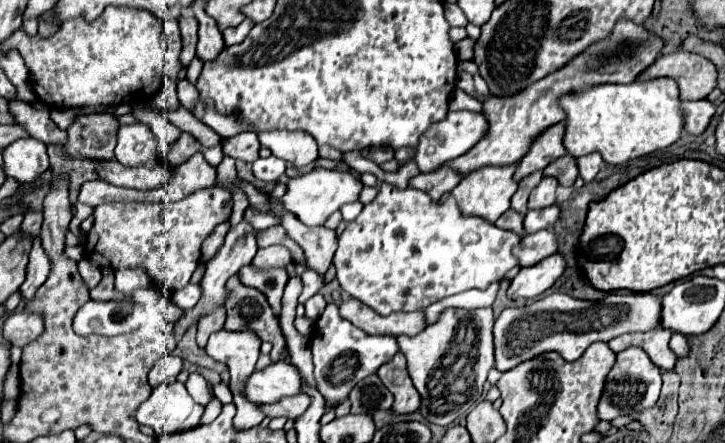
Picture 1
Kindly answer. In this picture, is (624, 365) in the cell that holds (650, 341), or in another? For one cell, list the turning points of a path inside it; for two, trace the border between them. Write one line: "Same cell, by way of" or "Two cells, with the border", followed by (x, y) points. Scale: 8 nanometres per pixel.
Two cells, with the border (616, 354), (619, 351), (623, 351), (623, 349), (627, 349), (627, 347), (640, 347), (645, 350), (651, 361), (662, 370)

